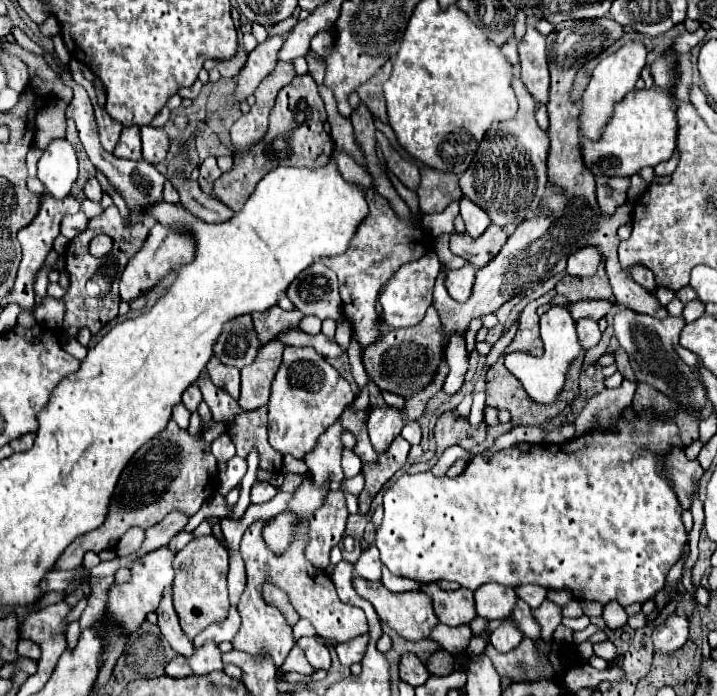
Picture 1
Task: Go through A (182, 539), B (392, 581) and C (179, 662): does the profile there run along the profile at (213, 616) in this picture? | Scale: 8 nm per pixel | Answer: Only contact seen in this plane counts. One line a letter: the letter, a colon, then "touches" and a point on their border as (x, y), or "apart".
A: touches (184, 545)
B: apart
C: apart

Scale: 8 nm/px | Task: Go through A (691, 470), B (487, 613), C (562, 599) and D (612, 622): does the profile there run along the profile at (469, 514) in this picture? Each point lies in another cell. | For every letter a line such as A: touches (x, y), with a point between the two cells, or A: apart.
A: touches (670, 477)
B: touches (494, 582)
C: touches (563, 588)
D: touches (616, 602)

